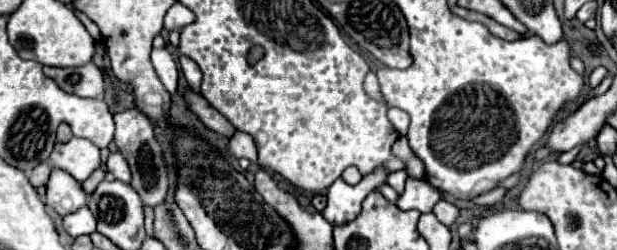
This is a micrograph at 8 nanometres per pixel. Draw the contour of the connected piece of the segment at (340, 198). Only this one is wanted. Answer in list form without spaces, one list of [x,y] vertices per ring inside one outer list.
[[[379,167],[372,172],[366,174],[358,184],[350,186],[346,184],[342,178],[338,178],[330,188],[328,188],[328,204],[322,210],[324,218],[334,224],[334,226],[342,226],[350,220],[354,220],[360,210],[362,210],[362,200],[376,190],[380,184],[384,184],[388,178],[388,170],[384,167]]]

